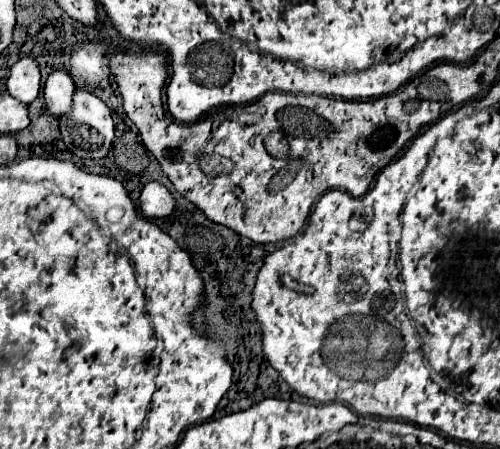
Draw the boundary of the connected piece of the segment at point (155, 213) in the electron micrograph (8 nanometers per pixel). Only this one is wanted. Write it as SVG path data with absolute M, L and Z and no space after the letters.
M152 181L148 183L144 189L142 189L142 195L140 195L140 209L146 217L150 219L156 219L156 217L168 217L174 213L176 209L176 201L172 199L170 191L158 183L158 181Z

